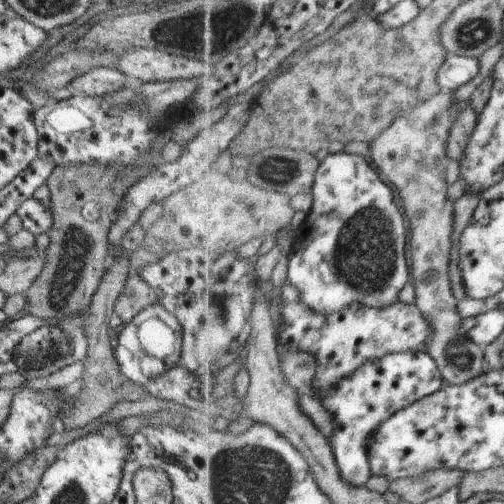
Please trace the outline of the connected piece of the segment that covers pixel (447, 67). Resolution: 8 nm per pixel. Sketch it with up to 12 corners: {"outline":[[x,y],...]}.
{"outline":[[450,53],[438,82],[452,92],[472,82],[482,70],[478,57]]}

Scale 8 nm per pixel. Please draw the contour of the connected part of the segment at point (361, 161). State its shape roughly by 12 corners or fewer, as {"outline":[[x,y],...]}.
{"outline":[[370,157],[317,172],[288,276],[314,312],[386,308],[412,272]]}

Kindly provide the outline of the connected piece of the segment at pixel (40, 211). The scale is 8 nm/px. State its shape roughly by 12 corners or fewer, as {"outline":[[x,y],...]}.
{"outline":[[35,197],[15,212],[35,237],[49,234],[53,210]]}

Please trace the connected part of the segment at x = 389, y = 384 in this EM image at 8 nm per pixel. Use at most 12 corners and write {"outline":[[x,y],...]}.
{"outline":[[388,353],[326,395],[344,480],[366,487],[375,430],[442,390],[431,354]]}

